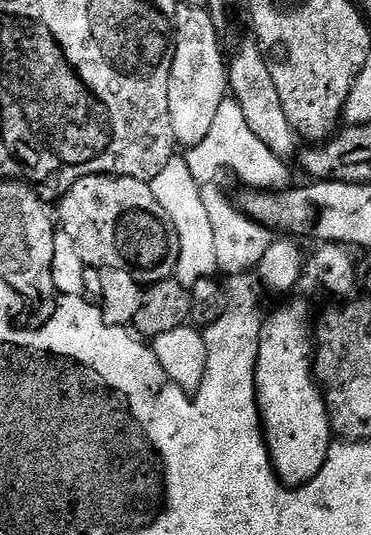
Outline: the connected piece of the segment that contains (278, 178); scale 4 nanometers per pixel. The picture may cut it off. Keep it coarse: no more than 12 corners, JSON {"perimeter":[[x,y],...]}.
{"perimeter":[[235,98],[218,104],[193,159],[220,157],[245,187],[289,185],[289,163],[254,136]]}

